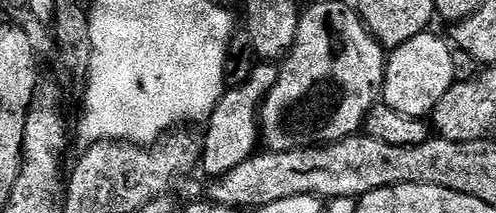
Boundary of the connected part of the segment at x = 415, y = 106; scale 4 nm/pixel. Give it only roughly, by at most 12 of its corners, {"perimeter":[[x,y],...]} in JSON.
{"perimeter":[[433,31],[388,54],[383,103],[428,118],[453,85]]}

